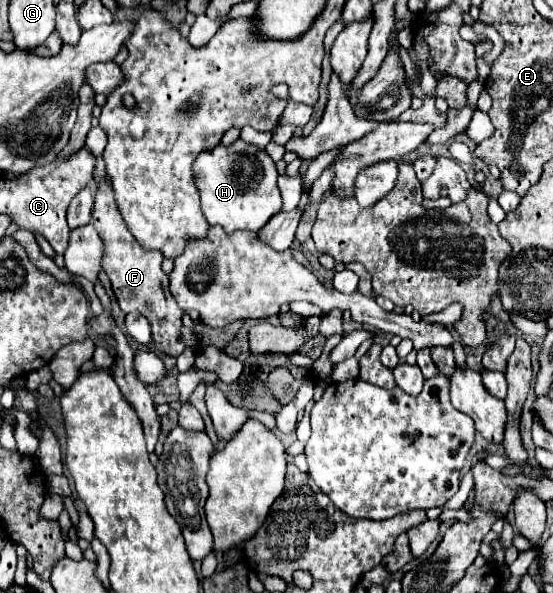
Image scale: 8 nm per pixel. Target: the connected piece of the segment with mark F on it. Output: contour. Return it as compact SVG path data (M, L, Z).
M101 181L95 191L95 207L93 207L93 221L91 221L105 241L105 273L111 279L113 293L119 301L119 307L123 313L139 311L151 321L153 327L153 345L157 351L179 357L185 351L185 345L179 341L179 329L181 329L181 315L183 311L171 297L167 289L169 277L163 273L163 253L159 251L147 251L143 249L131 231L127 229L127 223L123 223L123 215L119 213L119 207L115 205L115 191L111 189L109 181Z

